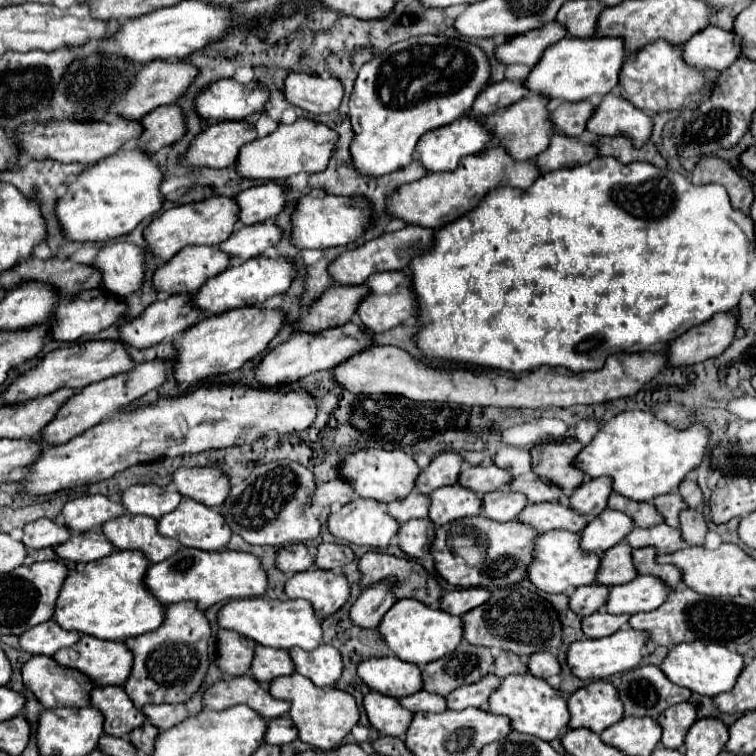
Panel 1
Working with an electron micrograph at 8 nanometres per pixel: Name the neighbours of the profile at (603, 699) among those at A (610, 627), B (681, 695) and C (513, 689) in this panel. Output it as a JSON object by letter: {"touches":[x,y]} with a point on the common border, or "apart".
{"A":"apart","B":{"touches":[620,698]},"C":{"touches":[568,713]}}

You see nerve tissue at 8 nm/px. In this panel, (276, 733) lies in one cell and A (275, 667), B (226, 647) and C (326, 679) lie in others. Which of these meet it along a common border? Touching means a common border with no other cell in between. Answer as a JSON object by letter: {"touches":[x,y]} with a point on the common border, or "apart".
{"A":"apart","B":"apart","C":"apart"}

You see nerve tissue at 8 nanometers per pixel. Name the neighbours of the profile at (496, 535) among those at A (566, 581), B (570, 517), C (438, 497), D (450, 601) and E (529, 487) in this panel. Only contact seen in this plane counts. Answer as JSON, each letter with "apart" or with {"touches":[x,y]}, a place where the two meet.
{"A":{"touches":[533,557]},"B":{"touches":[529,524]},"C":{"touches":[459,518]},"D":{"touches":[474,586]},"E":"apart"}

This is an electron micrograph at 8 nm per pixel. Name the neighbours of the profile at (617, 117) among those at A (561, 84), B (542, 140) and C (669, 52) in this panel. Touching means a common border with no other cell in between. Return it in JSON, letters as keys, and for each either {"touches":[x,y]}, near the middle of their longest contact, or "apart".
{"A":{"touches":[603,95]},"B":"apart","C":{"touches":[633,104]}}

